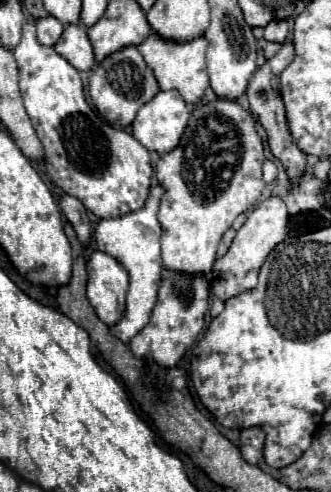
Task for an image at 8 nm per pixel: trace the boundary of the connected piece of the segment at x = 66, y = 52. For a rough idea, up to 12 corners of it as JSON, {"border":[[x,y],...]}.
{"border":[[69,24],[55,50],[77,70],[97,64],[81,24]]}

